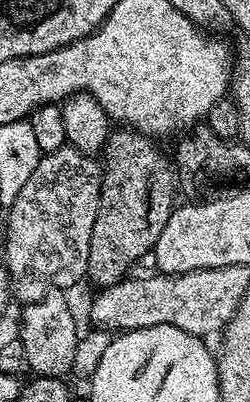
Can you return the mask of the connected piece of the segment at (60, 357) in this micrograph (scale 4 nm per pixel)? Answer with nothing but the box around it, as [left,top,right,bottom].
[16,290,80,378]

